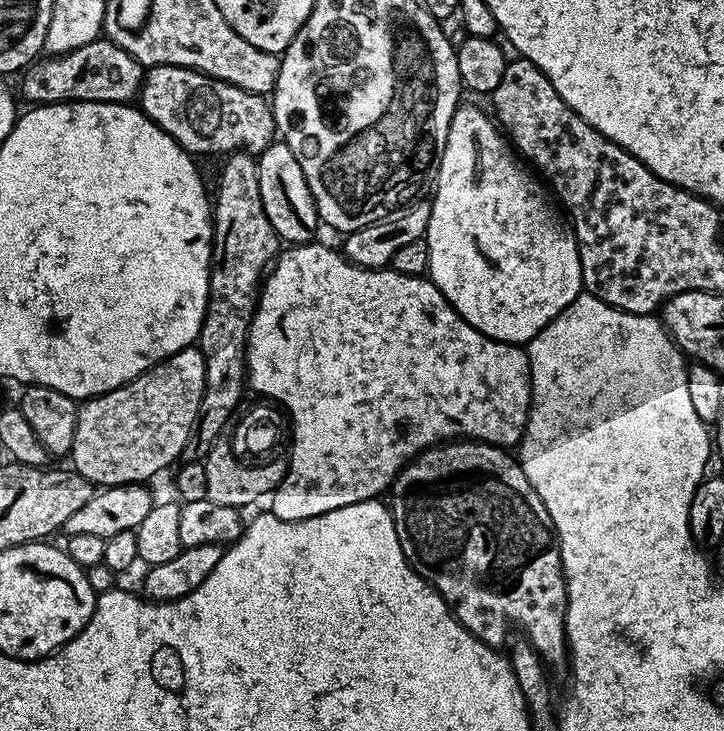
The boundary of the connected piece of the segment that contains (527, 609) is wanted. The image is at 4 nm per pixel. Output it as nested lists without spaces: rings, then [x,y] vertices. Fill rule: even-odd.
[[[457,438],[451,442],[438,442],[425,452],[419,452],[415,460],[409,460],[403,470],[392,481],[390,489],[390,511],[394,518],[394,530],[398,530],[398,542],[402,542],[402,554],[410,562],[410,566],[420,575],[425,582],[435,588],[438,595],[448,603],[448,608],[456,615],[460,625],[470,630],[483,644],[499,649],[510,635],[512,623],[516,623],[519,631],[524,633],[533,649],[545,665],[569,663],[568,638],[564,619],[568,609],[568,583],[564,581],[564,567],[560,553],[560,540],[556,536],[556,527],[546,510],[542,506],[542,498],[530,486],[530,478],[522,470],[519,459],[515,455],[507,456],[503,447],[494,444],[482,444],[479,440]]]

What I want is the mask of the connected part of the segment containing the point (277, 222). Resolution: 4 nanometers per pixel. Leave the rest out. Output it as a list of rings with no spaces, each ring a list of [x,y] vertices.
[[[273,142],[265,152],[259,153],[256,165],[262,206],[266,210],[266,218],[270,218],[270,226],[274,226],[277,236],[285,245],[309,243],[322,221],[310,194],[310,186],[302,174],[302,166],[298,166],[298,158],[294,158],[294,150],[282,142]]]

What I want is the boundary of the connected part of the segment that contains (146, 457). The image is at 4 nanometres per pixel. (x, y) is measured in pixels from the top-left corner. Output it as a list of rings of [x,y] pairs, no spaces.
[[[193,346],[183,348],[162,363],[154,365],[137,380],[83,401],[78,408],[78,422],[70,453],[71,467],[91,480],[93,485],[111,486],[148,482],[167,464],[175,465],[180,460],[181,450],[186,446],[186,438],[192,432],[192,425],[196,423],[205,378],[204,355],[200,353],[199,347]]]

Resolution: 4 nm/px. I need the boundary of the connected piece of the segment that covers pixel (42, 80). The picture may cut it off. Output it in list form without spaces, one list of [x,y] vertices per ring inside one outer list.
[[[101,38],[90,42],[86,46],[78,46],[78,50],[67,52],[61,56],[48,56],[45,64],[36,62],[23,73],[24,96],[33,105],[58,104],[61,102],[75,102],[78,100],[97,100],[103,104],[126,104],[135,101],[140,94],[140,85],[144,83],[146,75],[145,65],[140,64],[122,46],[113,40]]]

